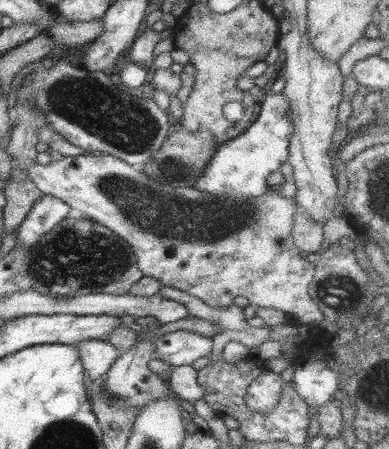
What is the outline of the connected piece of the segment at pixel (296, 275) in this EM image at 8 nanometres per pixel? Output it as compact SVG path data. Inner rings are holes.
M82 153L77 156L61 156L55 157L49 163L43 165L36 161L29 163L29 167L25 169L26 176L31 180L31 183L36 185L36 188L45 195L51 195L58 200L64 201L70 208L77 209L87 215L89 220L107 227L115 235L118 235L129 244L131 251L135 254L136 264L139 271L149 278L156 280L161 285L172 286L174 289L186 292L192 297L197 297L202 303L205 303L212 309L226 309L232 305L233 299L238 295L244 297L253 307L261 307L265 309L273 309L281 311L286 314L292 314L296 319L298 325L309 324L315 325L320 323L324 318L320 310L311 301L307 294L309 283L312 281L314 274L313 260L307 260L299 256L299 250L295 247L291 237L291 228L293 228L293 216L297 211L297 205L294 199L287 199L281 197L277 192L277 188L268 189L263 195L259 197L241 197L241 195L211 195L211 193L203 193L195 187L181 187L173 183L157 183L153 179L149 179L141 169L131 167L128 163L121 161L121 159L113 157L109 154L101 153Z

